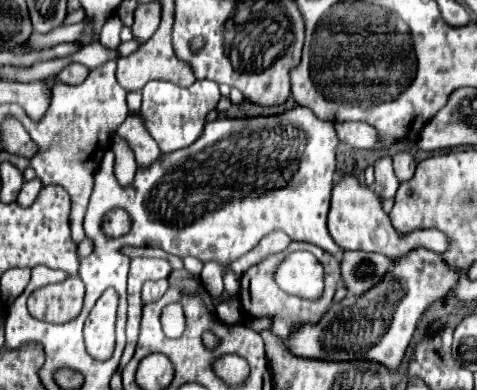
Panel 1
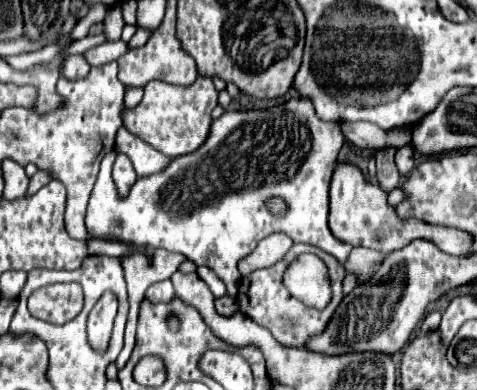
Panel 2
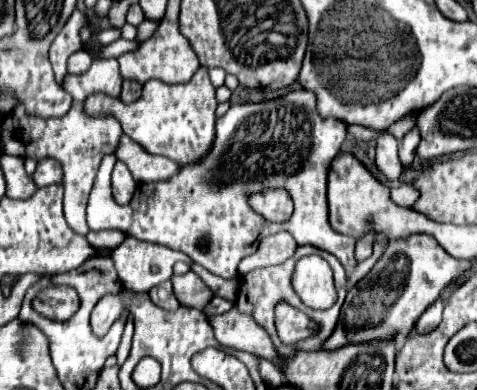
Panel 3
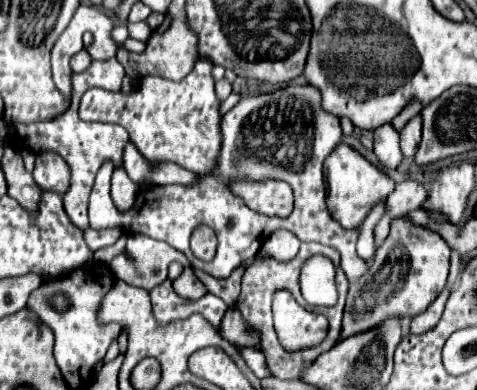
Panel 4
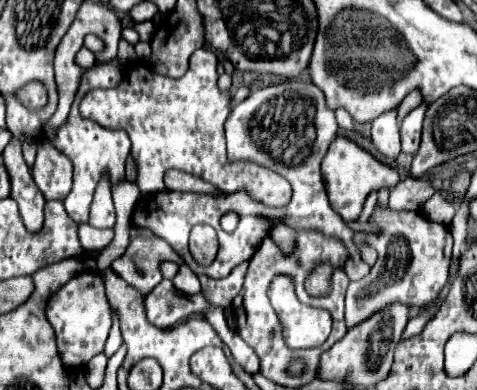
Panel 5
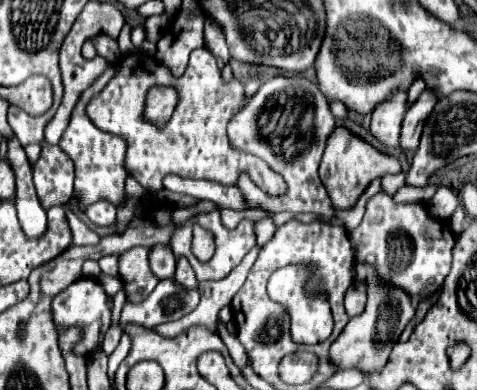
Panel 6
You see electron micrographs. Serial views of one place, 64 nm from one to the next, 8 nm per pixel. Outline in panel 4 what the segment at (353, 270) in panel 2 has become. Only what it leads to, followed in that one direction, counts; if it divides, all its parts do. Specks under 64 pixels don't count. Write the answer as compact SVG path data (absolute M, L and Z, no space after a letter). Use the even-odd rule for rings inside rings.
M382 206L374 208L374 212L366 218L358 236L358 254L374 254L374 226L382 218Z

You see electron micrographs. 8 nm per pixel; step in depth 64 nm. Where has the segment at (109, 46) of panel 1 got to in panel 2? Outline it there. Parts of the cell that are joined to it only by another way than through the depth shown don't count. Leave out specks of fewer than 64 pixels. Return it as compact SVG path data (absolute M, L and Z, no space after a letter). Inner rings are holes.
M112 6L112 8L106 12L106 18L104 18L104 36L106 36L106 40L108 40L108 42L120 40L122 28L124 28L124 20L122 20L120 6Z

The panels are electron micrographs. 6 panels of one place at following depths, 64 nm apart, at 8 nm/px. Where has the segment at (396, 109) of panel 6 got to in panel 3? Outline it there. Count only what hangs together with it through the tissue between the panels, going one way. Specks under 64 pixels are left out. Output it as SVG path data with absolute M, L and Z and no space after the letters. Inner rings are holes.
M382 134L376 140L376 166L386 176L388 182L398 182L402 174L402 164L398 160L398 142L390 134Z

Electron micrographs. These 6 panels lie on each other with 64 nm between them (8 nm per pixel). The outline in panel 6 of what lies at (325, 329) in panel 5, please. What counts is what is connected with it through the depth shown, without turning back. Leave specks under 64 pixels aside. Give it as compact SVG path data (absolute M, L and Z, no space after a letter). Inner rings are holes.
M286 266L276 270L268 280L268 296L282 304L290 316L290 336L296 344L320 344L332 334L332 312L328 300L324 296L308 298L304 294L306 286L306 270L300 266Z

